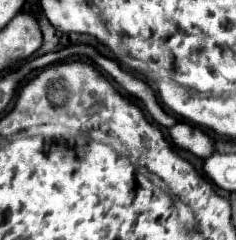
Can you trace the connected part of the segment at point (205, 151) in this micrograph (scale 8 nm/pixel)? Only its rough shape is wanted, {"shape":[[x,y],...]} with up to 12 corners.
{"shape":[[176,123],[170,137],[176,147],[210,157],[214,141],[192,123]]}

